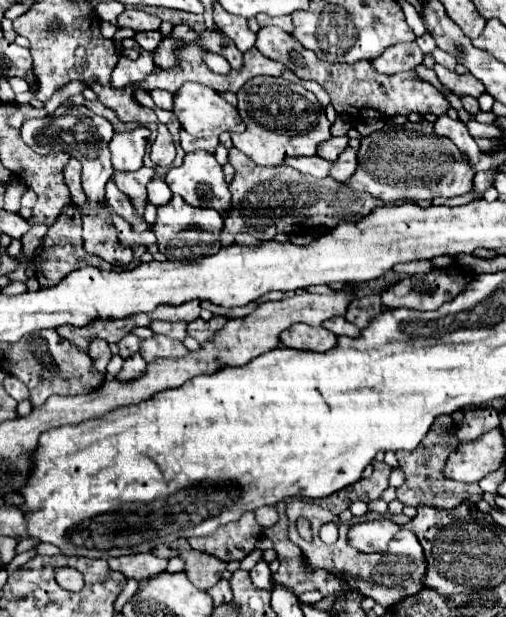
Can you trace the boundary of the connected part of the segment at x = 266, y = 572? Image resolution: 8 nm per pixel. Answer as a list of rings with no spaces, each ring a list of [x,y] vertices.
[[[260,559],[252,569],[250,569],[250,579],[254,585],[258,585],[260,589],[272,589],[272,573],[270,567],[264,559]]]

